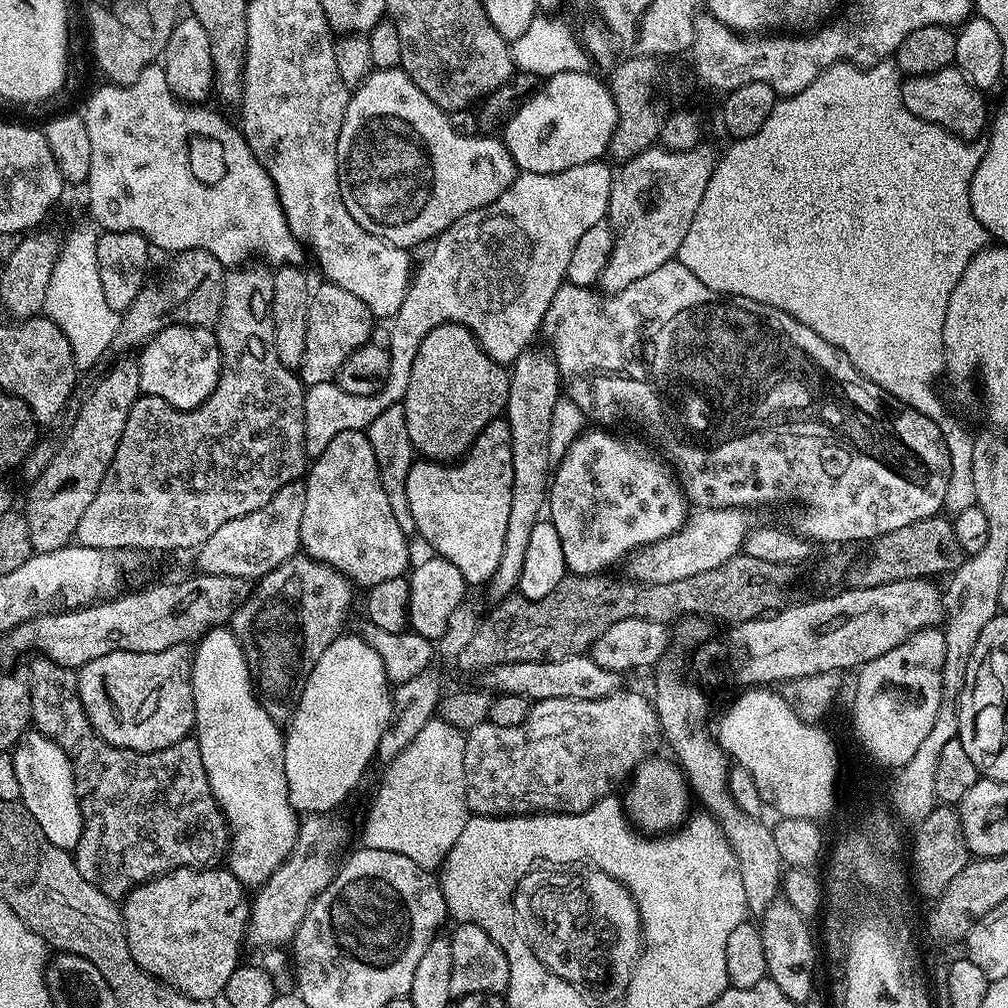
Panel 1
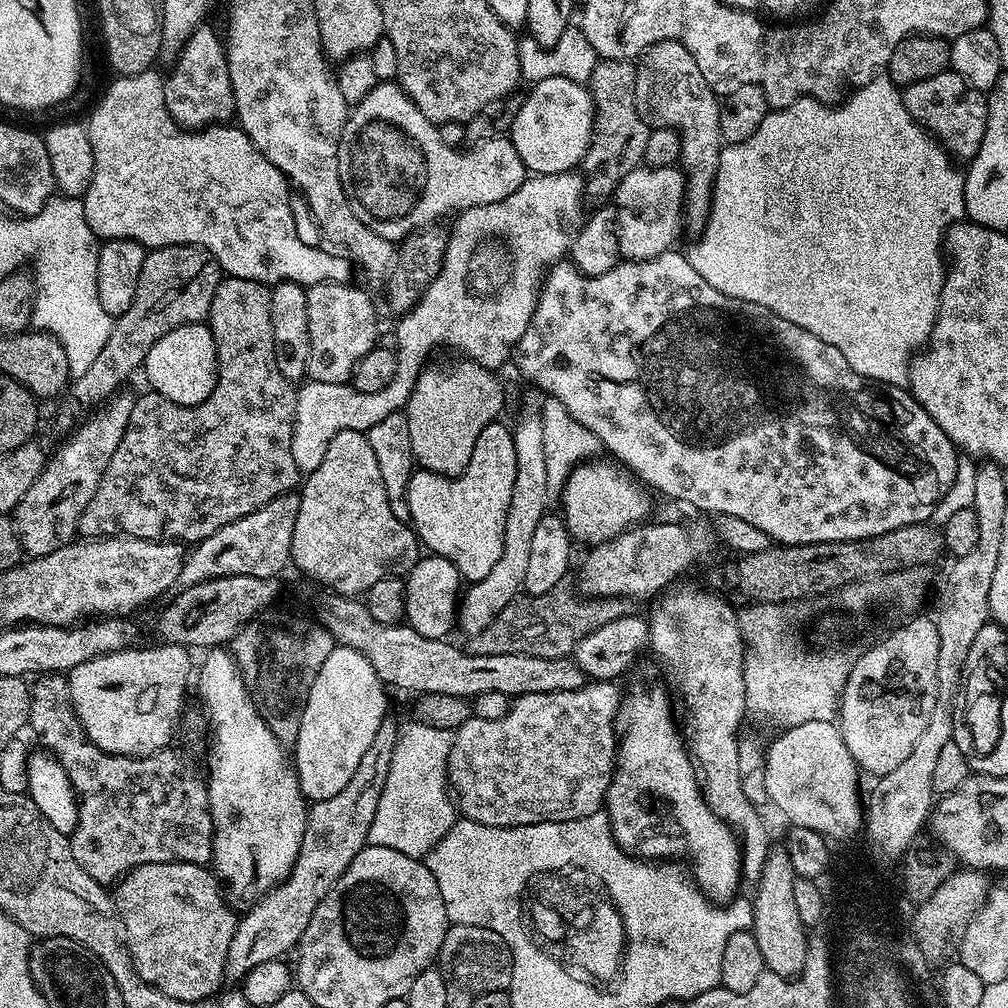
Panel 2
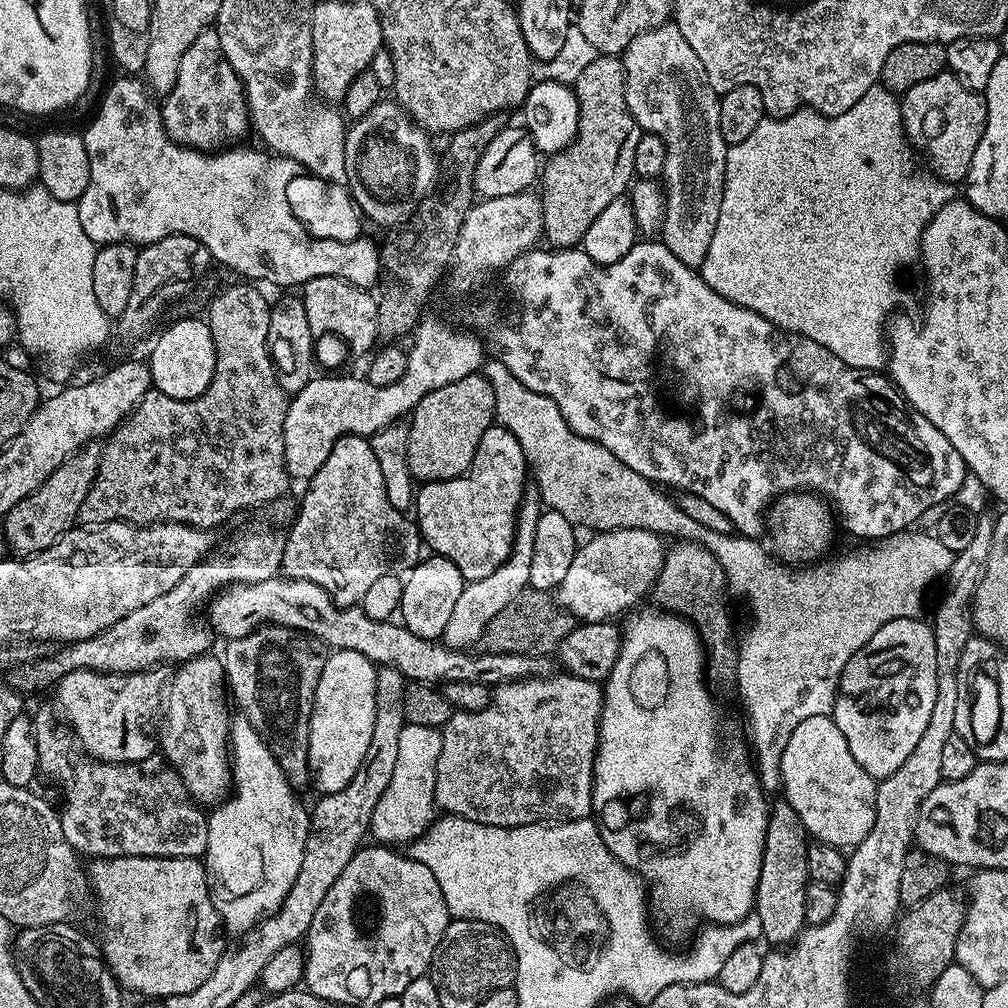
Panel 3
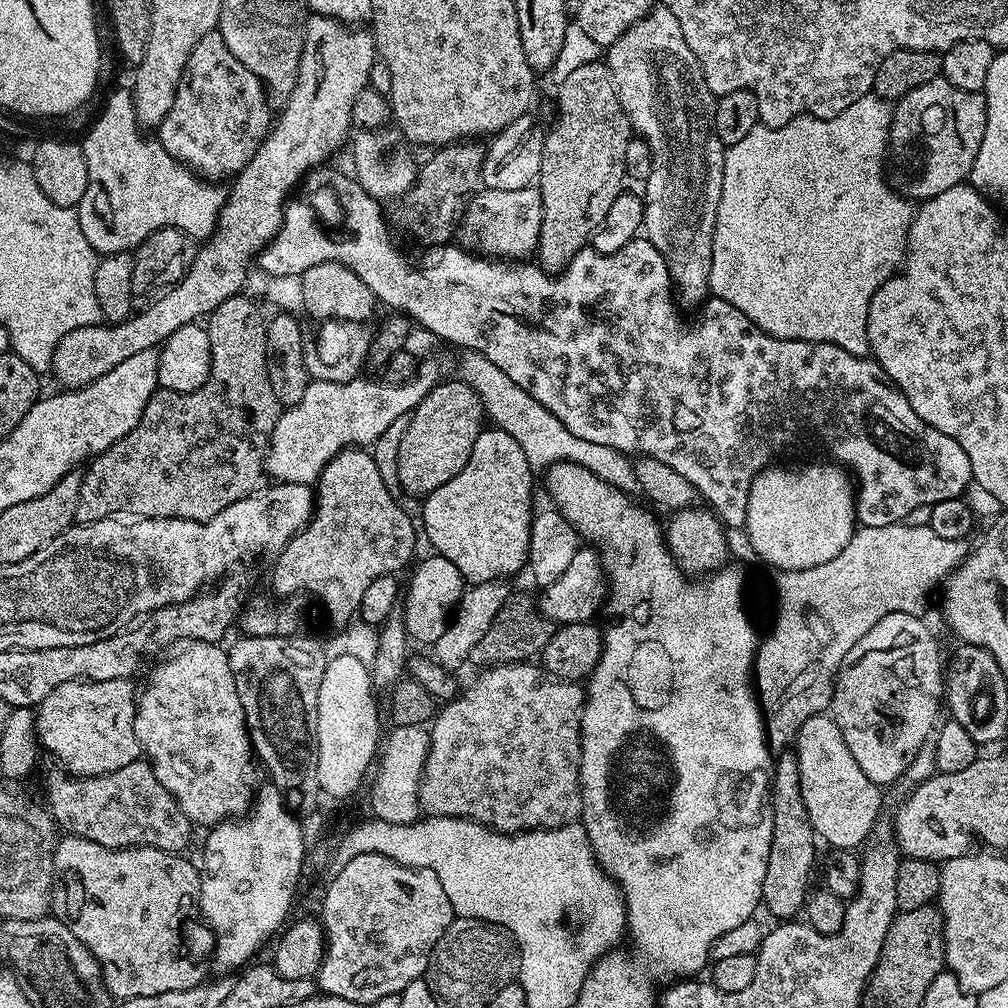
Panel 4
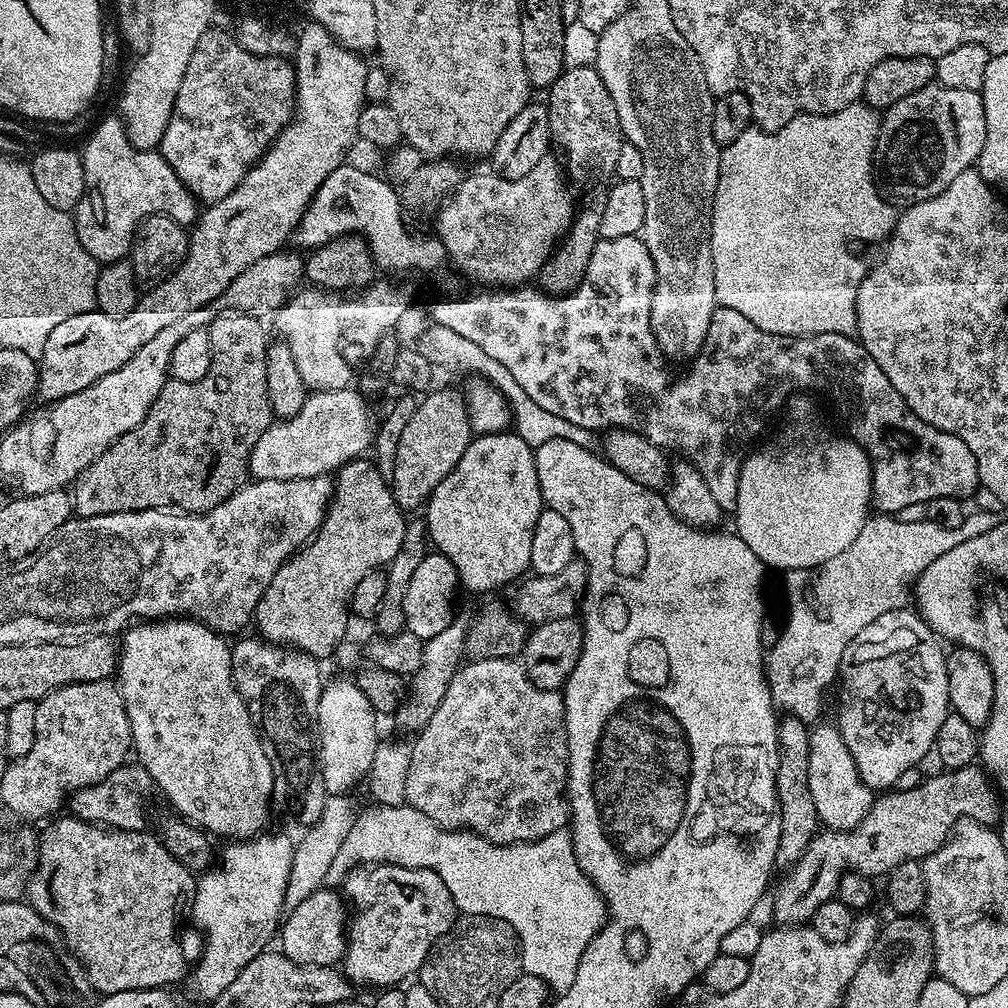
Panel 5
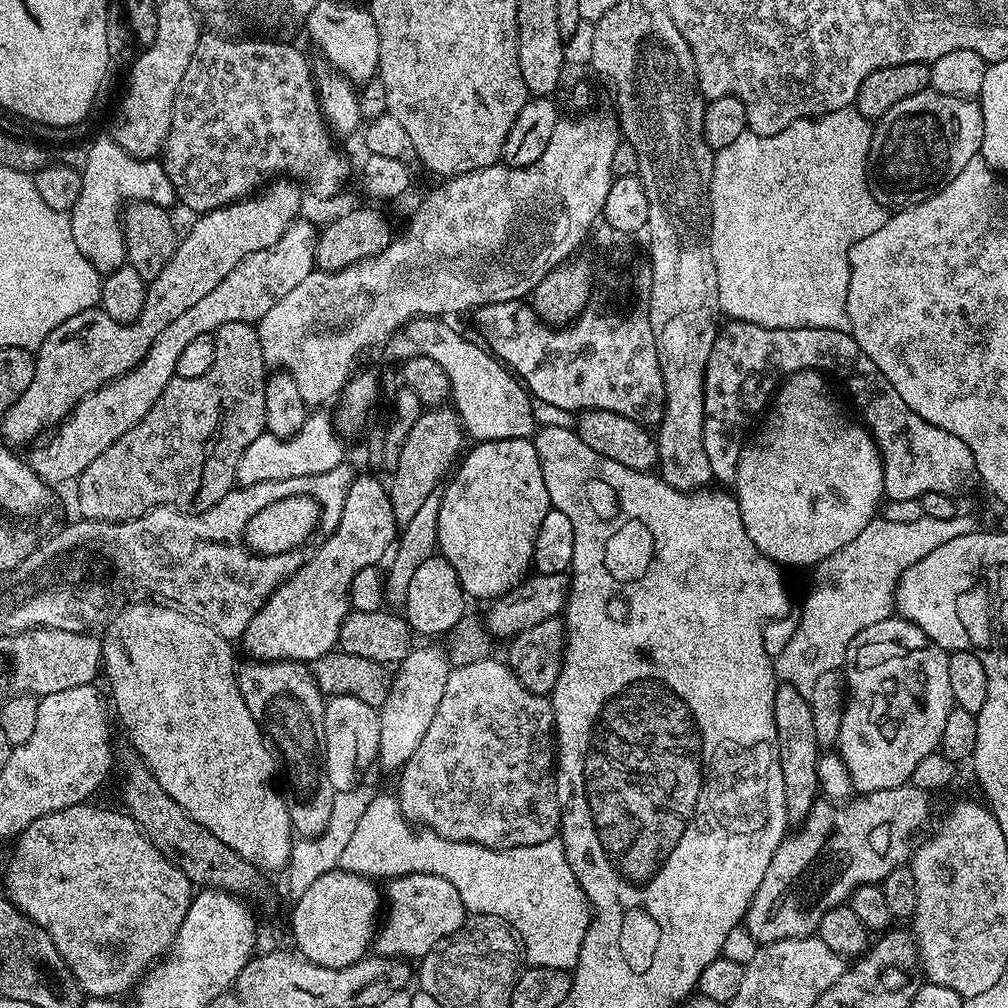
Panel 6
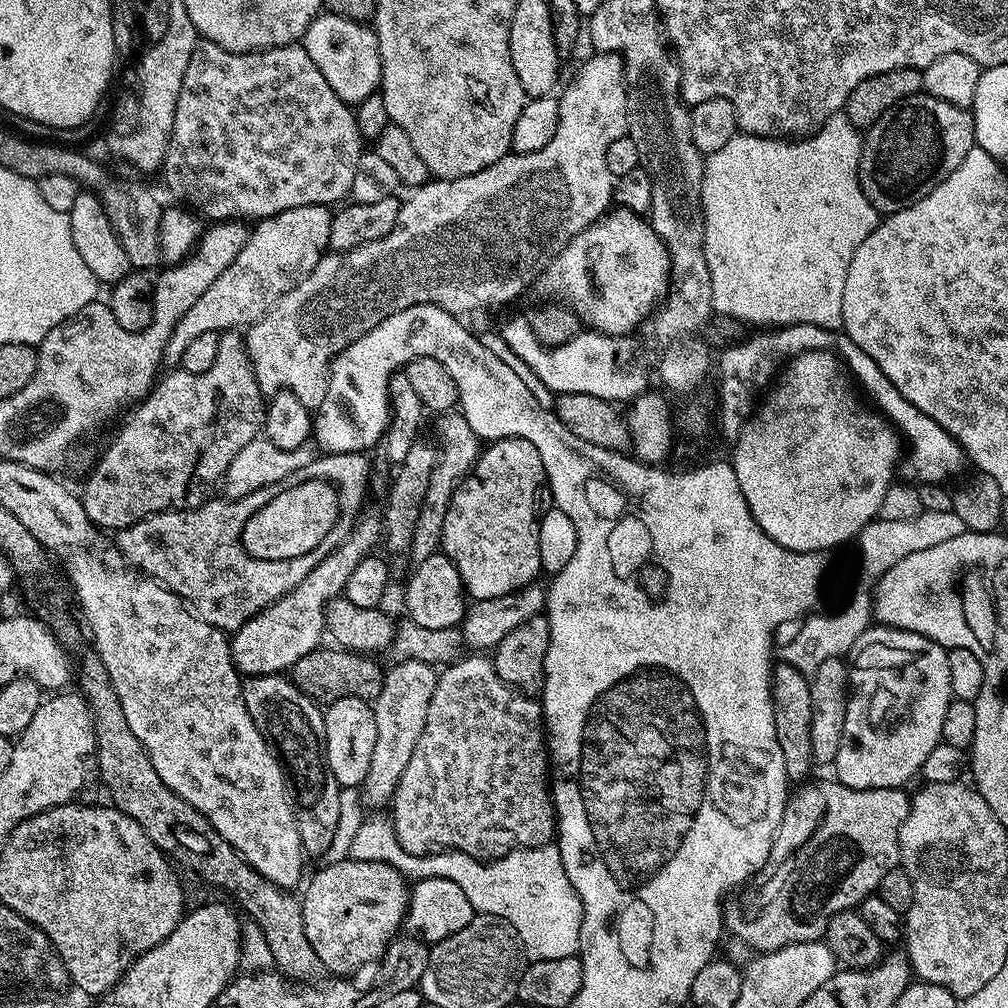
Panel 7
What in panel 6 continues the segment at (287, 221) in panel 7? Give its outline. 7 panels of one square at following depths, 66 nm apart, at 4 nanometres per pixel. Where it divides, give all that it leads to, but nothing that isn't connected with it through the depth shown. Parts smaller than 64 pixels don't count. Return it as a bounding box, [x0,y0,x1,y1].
[26,219,318,486]

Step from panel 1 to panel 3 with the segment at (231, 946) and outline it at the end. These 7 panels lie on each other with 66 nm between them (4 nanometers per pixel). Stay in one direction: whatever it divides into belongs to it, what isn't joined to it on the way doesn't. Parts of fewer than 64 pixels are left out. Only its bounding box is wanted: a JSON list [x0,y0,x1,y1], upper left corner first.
[86,856,226,998]

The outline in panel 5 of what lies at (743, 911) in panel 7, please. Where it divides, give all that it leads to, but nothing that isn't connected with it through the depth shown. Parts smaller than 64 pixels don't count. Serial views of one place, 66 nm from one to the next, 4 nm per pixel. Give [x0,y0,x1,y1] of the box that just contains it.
[772,766,1002,926]

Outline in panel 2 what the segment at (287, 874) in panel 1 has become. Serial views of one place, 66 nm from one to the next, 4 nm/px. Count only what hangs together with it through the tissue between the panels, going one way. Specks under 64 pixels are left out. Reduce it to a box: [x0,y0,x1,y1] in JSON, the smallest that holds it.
[224,718,401,982]

